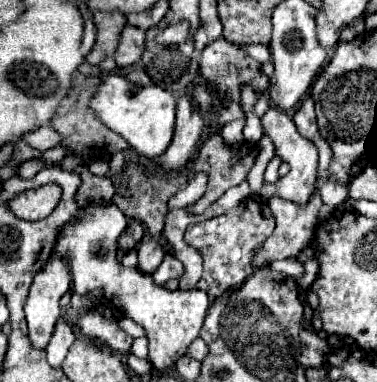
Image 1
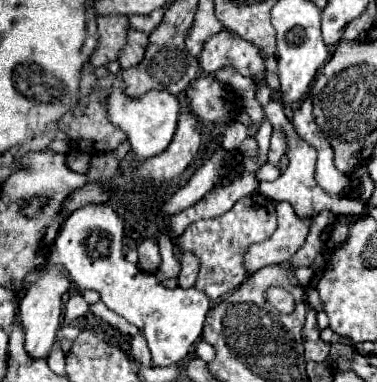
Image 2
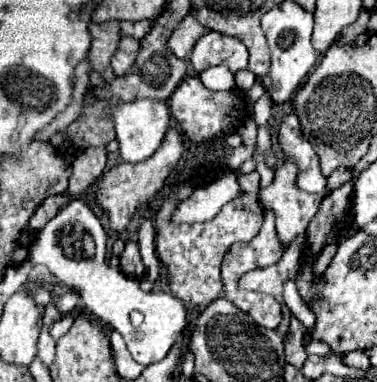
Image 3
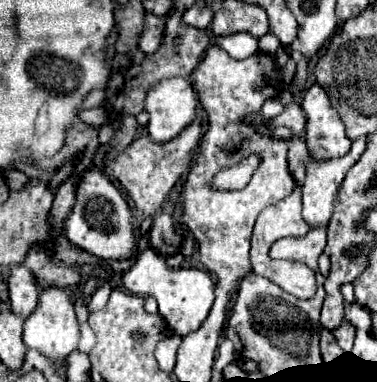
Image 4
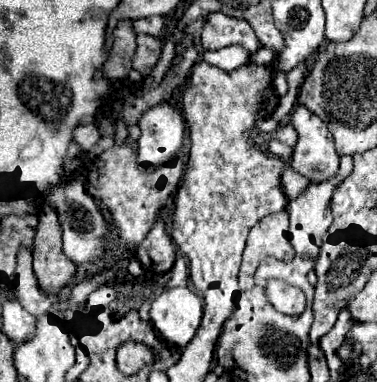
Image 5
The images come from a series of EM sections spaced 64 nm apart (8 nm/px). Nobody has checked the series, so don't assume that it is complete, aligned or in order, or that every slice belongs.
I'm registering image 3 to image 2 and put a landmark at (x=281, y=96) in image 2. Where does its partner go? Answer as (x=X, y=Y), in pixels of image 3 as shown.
(x=268, y=104)

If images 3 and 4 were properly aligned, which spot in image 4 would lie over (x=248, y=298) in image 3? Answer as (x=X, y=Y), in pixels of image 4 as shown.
(x=281, y=268)

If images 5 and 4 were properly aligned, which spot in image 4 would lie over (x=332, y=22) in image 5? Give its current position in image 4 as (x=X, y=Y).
(x=344, y=5)

